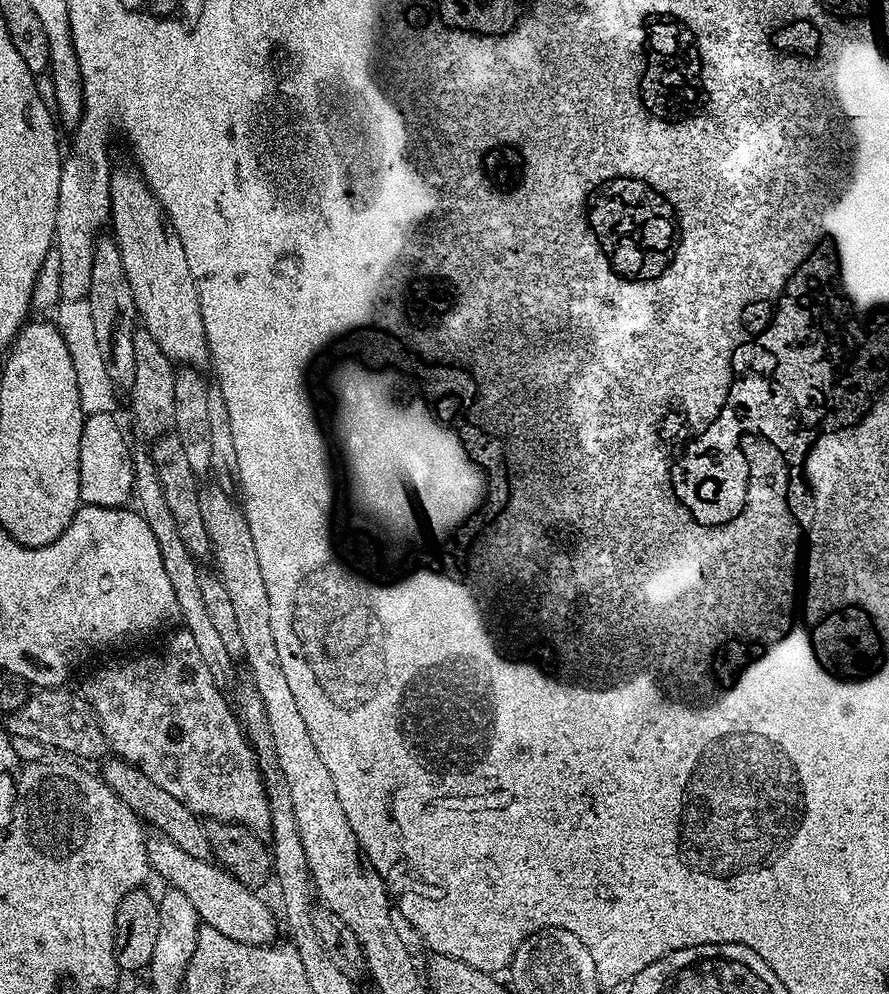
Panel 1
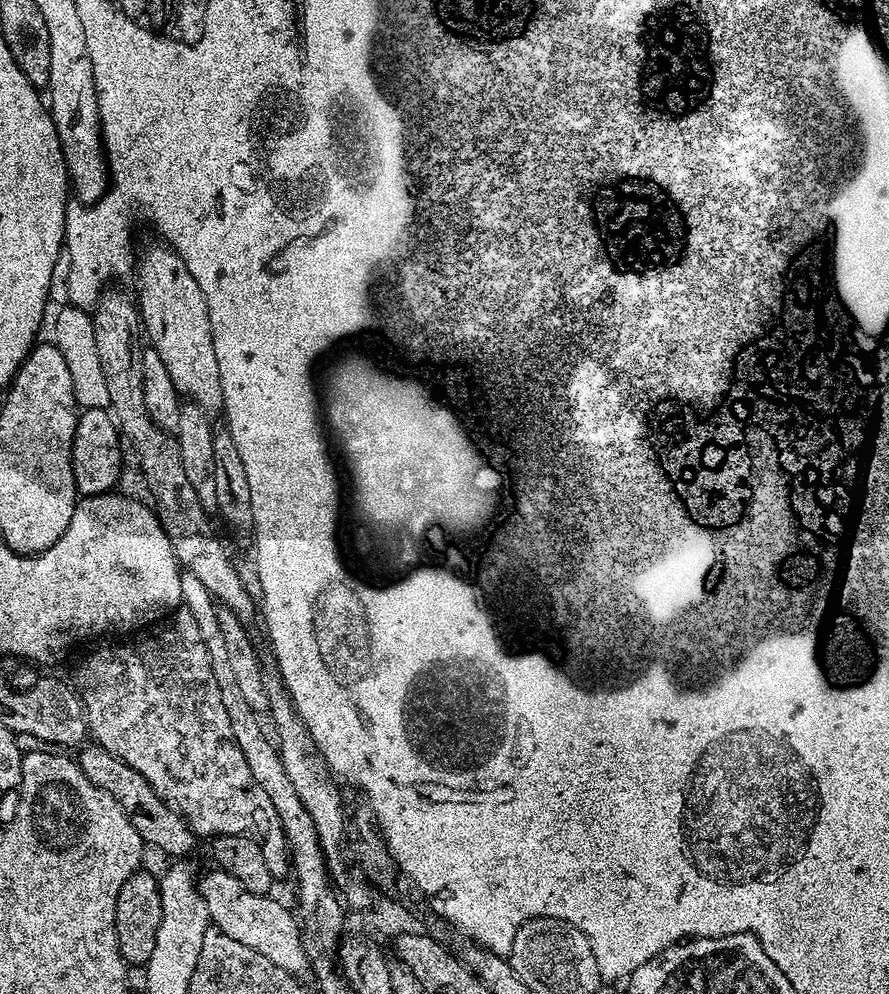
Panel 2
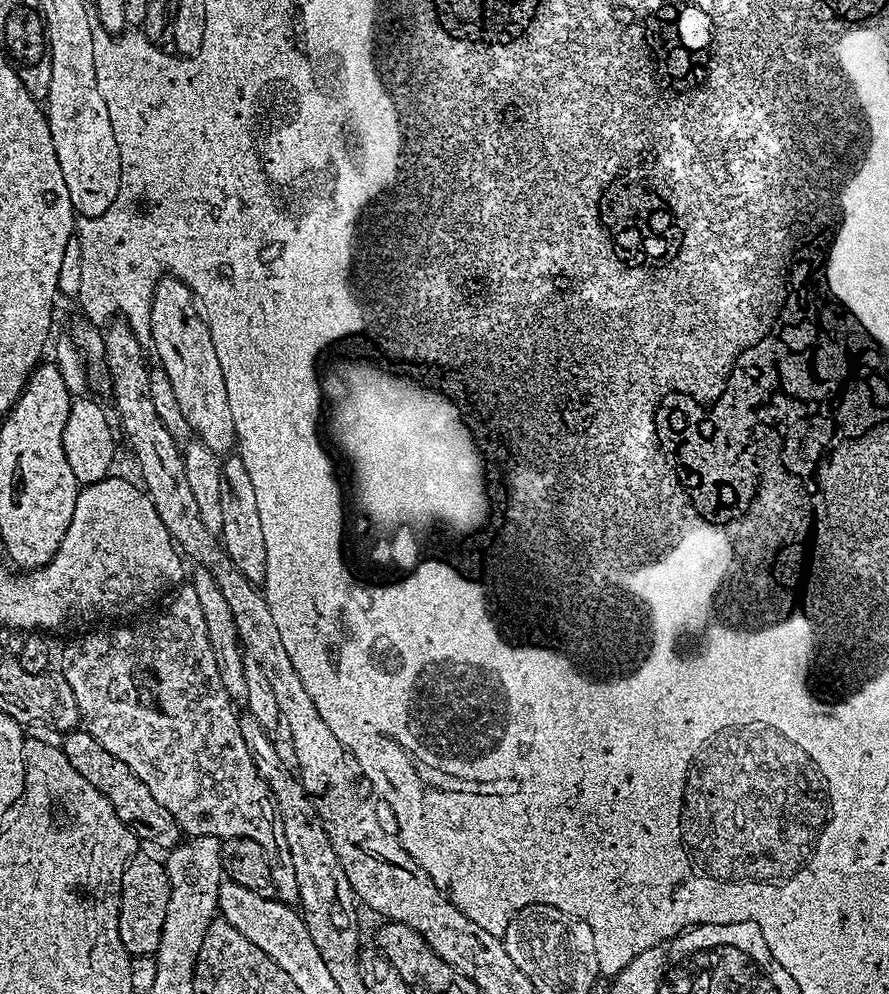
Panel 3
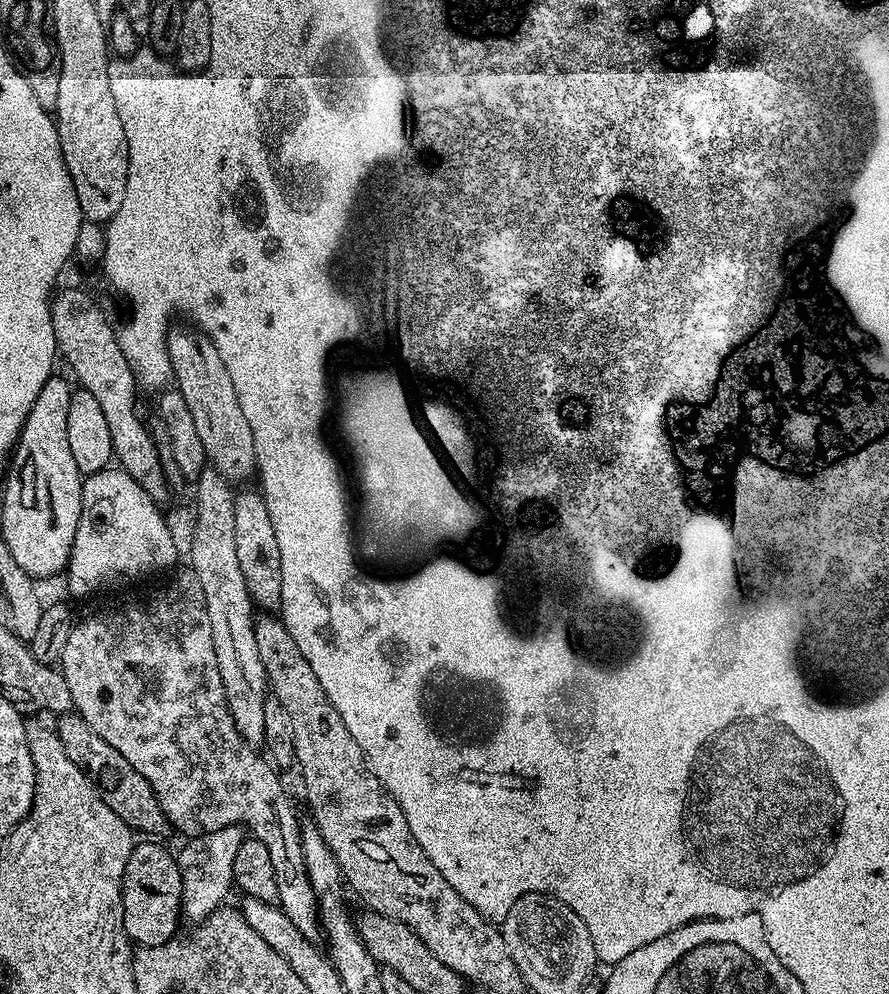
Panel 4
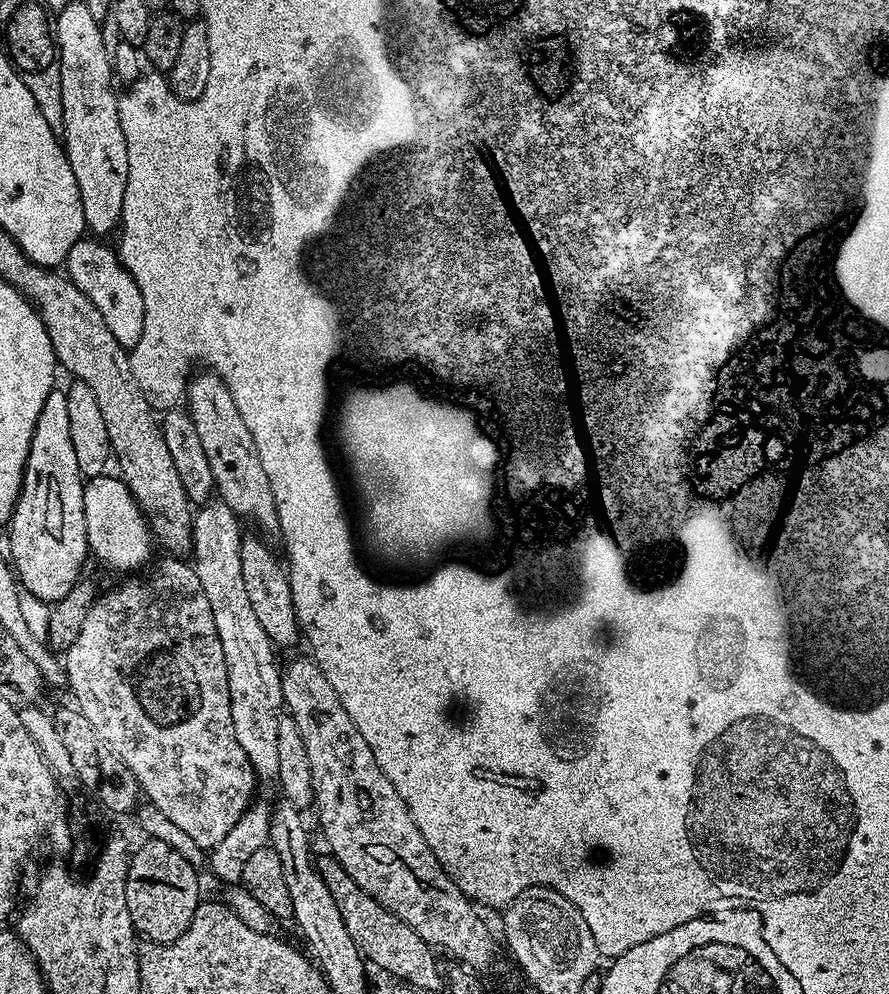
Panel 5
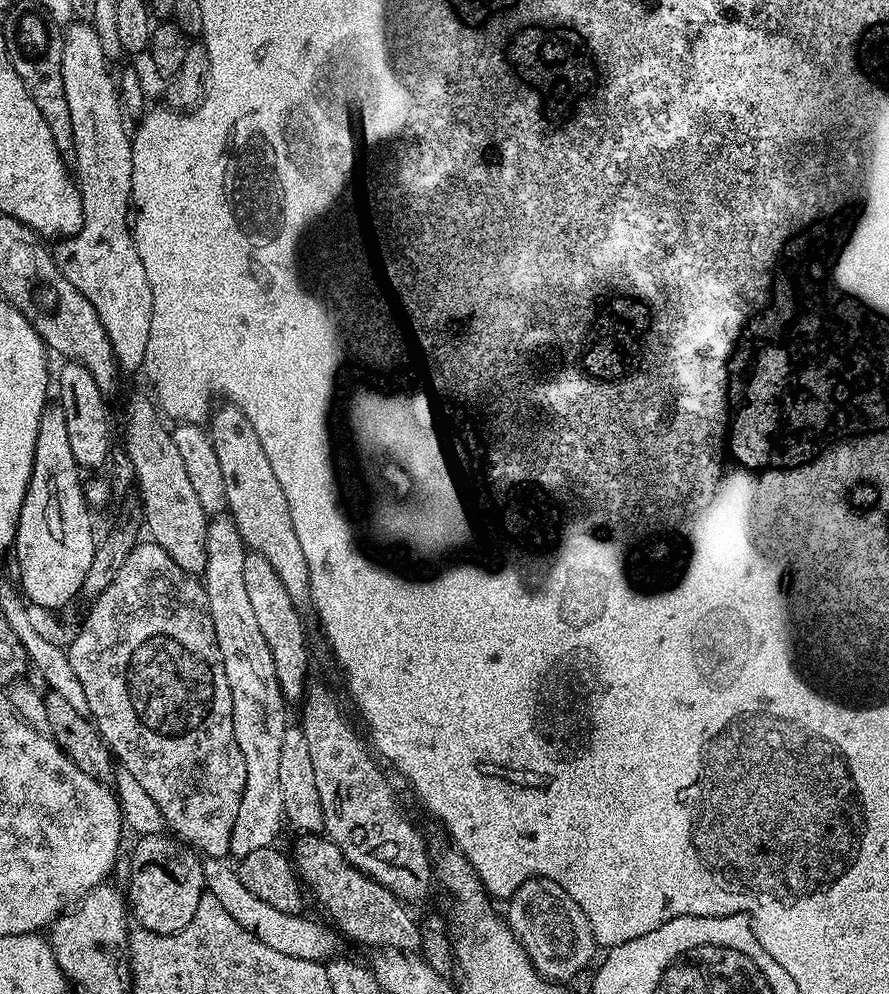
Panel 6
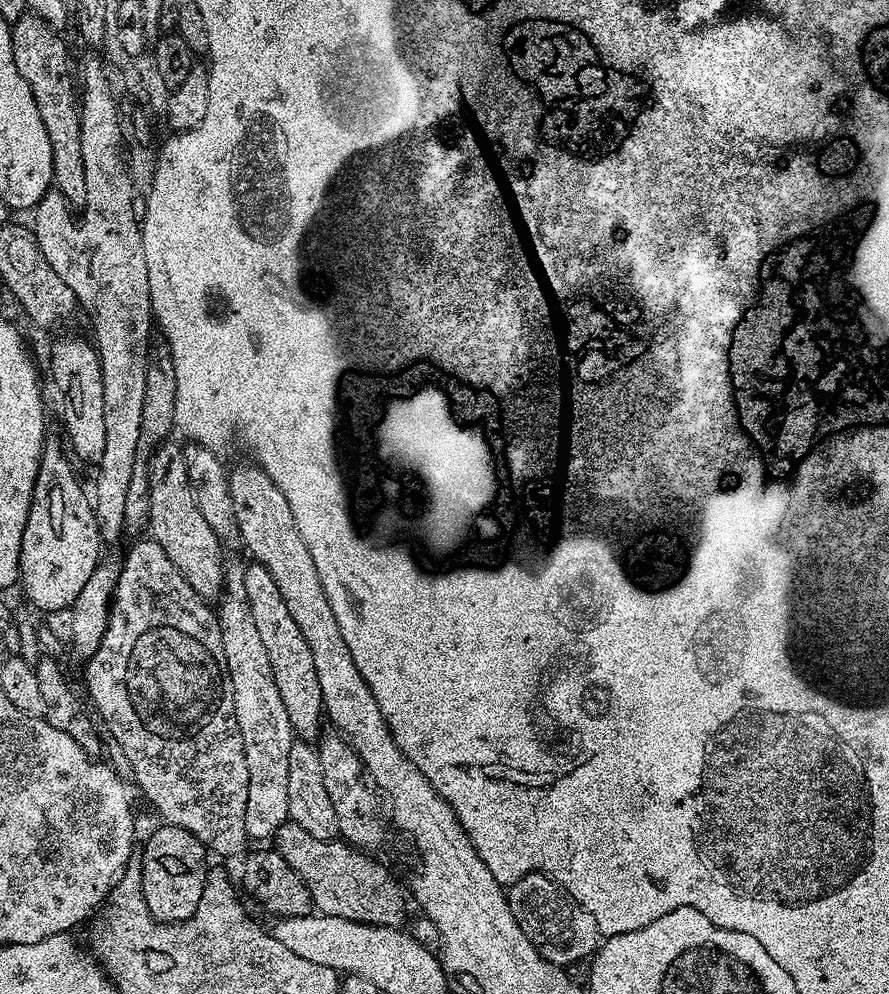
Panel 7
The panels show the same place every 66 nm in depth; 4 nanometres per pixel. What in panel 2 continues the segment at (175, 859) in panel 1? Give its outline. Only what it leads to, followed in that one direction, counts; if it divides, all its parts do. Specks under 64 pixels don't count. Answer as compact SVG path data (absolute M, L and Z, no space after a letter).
M211 870L198 880L198 887L202 898L206 902L206 910L208 911L208 919L218 930L222 930L222 934L234 938L234 942L242 942L242 946L250 946L250 950L254 950L258 954L262 954L262 958L270 958L270 962L274 966L282 966L282 970L286 970L294 977L304 978L310 972L310 952L304 949L304 940L300 937L302 932L302 924L299 919L292 917L292 912L280 900L275 900L275 895L269 894L250 894L250 890L246 890L246 886L242 886L242 882L238 882L238 878L234 878L230 874L219 870Z

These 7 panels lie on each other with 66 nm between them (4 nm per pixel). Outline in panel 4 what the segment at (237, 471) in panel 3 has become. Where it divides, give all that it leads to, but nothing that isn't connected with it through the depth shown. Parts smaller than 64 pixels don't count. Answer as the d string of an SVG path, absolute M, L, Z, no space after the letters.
M248 488L245 492L237 491L232 497L234 502L234 550L238 553L238 566L242 566L242 578L246 582L246 590L252 598L252 603L260 610L276 610L280 607L280 595L282 594L282 566L280 565L280 555L278 554L278 538L274 538L274 522L270 522L270 510L266 510L266 502L259 491Z

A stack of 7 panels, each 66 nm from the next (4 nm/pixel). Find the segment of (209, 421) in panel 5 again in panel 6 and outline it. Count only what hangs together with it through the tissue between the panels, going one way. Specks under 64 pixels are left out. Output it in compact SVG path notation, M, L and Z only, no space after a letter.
M231 402L225 405L225 408L217 412L215 409L211 413L210 435L214 454L218 454L218 467L222 469L222 482L226 486L227 515L238 526L238 534L244 539L245 545L251 551L262 554L262 558L274 566L292 601L298 606L307 605L312 595L308 563L306 554L302 554L298 534L294 534L290 506L278 482L278 474L274 474L270 458L266 458L266 450L262 450L262 442L242 410Z

